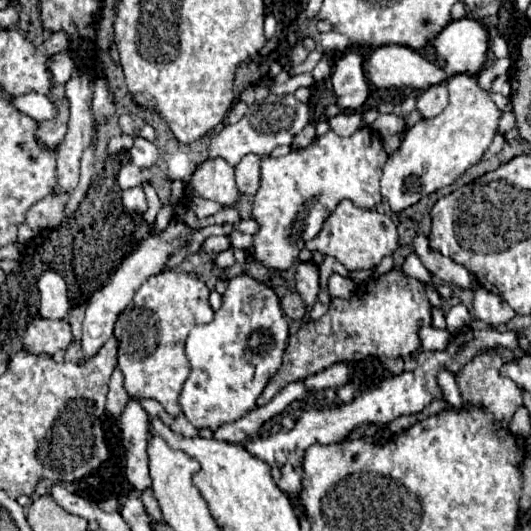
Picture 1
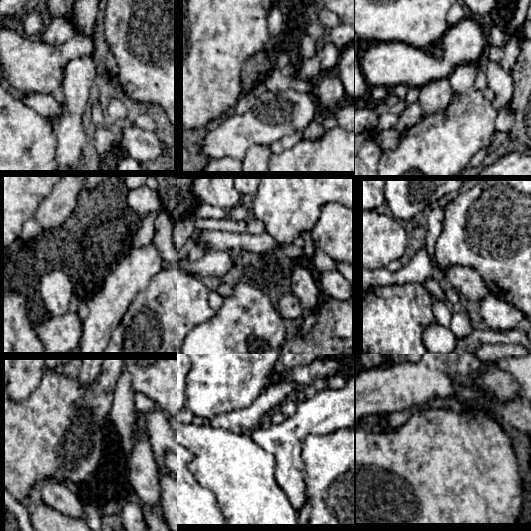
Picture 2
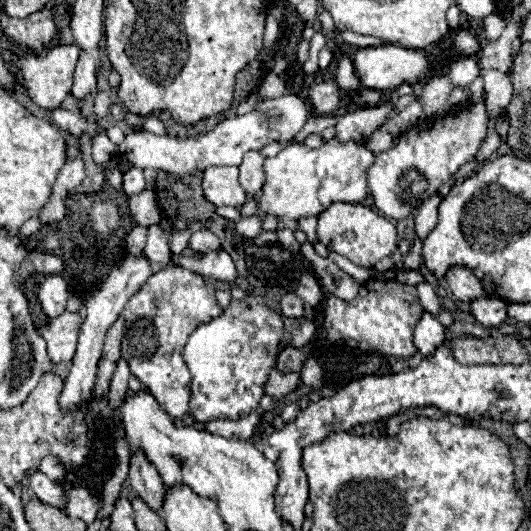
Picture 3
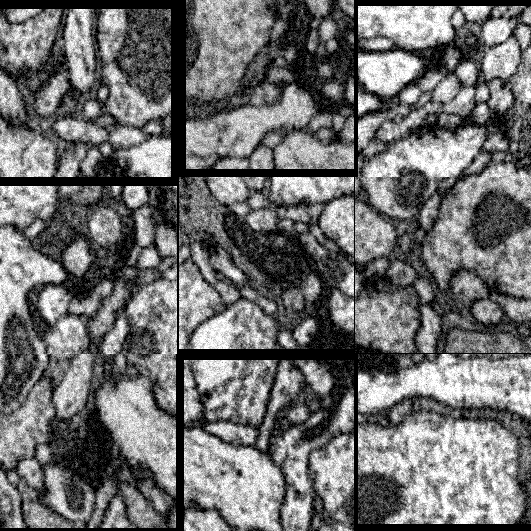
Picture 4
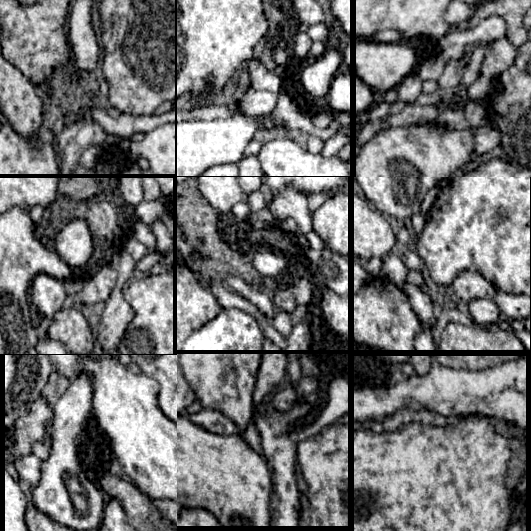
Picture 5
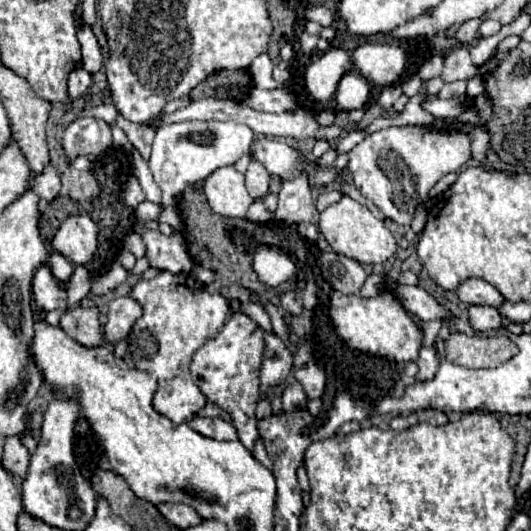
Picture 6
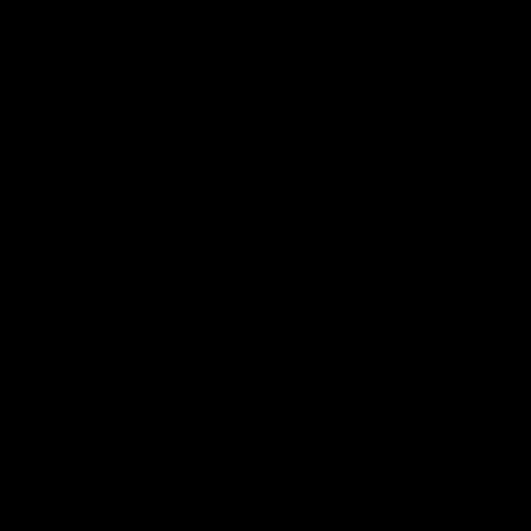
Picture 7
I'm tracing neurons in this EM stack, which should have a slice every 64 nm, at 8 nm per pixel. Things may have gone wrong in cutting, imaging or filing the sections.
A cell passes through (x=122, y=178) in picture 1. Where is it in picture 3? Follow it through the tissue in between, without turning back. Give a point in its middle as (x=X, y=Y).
(x=134, y=184)

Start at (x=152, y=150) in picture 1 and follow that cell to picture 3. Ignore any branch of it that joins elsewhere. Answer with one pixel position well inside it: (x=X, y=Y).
(x=280, y=120)

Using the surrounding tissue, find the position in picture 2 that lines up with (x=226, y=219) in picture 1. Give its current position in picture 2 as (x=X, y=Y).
(x=223, y=220)

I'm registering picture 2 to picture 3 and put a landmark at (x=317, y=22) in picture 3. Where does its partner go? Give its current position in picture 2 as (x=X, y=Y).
(x=322, y=15)

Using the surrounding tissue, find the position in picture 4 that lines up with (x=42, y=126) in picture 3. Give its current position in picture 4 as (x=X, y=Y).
(x=35, y=135)

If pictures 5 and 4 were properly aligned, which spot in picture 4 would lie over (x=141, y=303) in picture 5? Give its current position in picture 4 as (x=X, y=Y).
(x=144, y=310)

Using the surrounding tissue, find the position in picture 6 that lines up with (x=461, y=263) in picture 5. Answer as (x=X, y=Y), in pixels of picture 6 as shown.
(x=462, y=268)

